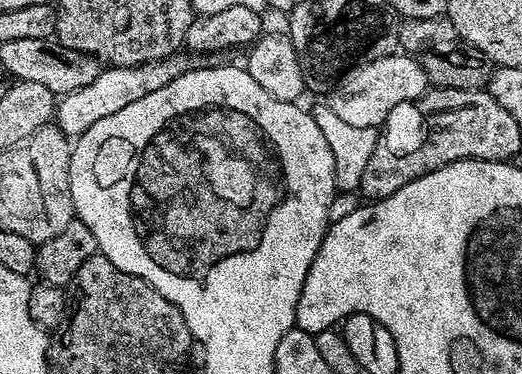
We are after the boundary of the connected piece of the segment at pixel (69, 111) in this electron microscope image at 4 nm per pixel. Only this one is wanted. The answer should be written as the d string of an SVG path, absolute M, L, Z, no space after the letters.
M177 52L169 58L157 58L151 62L142 62L139 66L108 66L101 69L91 84L86 88L78 88L74 92L63 95L57 101L54 111L55 125L70 140L75 140L90 128L90 124L98 124L98 120L106 120L106 116L114 116L126 104L134 104L134 100L142 100L142 96L150 96L150 92L158 92L158 88L166 88L170 80L182 76L191 70L200 70L206 65L205 55L195 52Z

